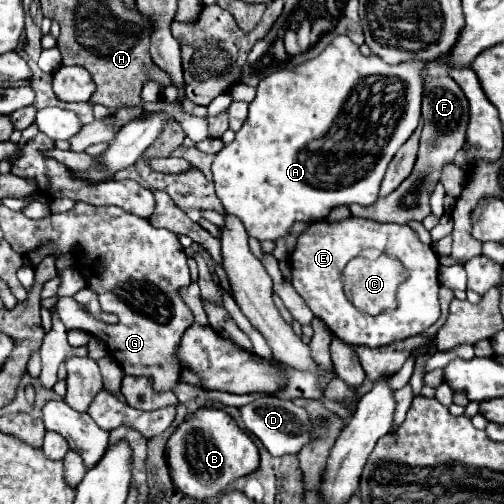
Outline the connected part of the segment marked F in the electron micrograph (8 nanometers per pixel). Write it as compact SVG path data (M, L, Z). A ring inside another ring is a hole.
M430 78L424 84L424 98L422 98L422 136L420 136L420 150L414 164L412 174L386 198L378 198L376 204L364 206L350 206L352 216L370 218L378 222L394 222L394 224L408 224L410 220L424 220L430 214L430 194L436 182L442 176L444 164L452 162L456 152L466 144L466 126L468 126L470 110L468 100L462 88L452 78Z

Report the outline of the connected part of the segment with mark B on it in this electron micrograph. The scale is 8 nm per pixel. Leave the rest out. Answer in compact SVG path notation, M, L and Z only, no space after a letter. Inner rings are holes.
M200 408L190 420L178 426L166 444L166 458L174 486L196 500L224 492L228 484L260 466L260 454L252 438L240 430L226 412L212 408Z

